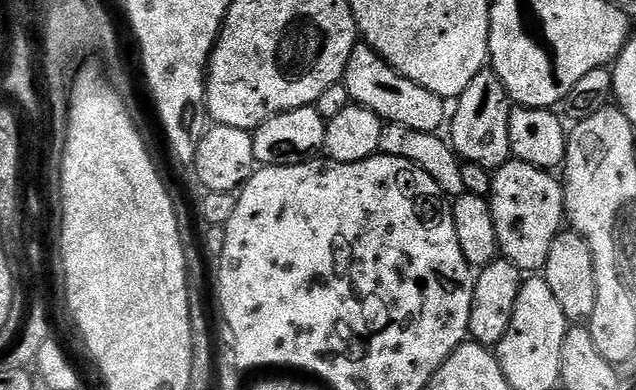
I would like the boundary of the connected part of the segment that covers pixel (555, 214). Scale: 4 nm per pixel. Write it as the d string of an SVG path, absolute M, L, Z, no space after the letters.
M511 159L493 174L488 200L501 256L520 270L541 270L548 259L548 247L552 247L564 225L559 178L547 170Z

